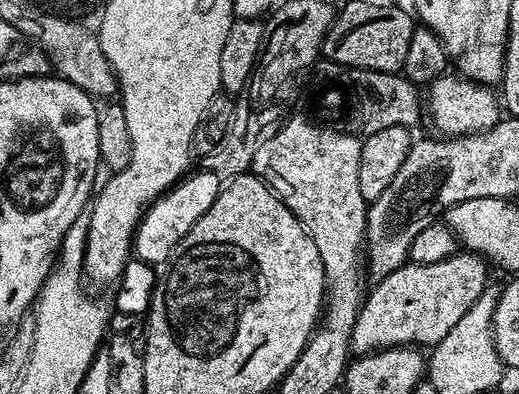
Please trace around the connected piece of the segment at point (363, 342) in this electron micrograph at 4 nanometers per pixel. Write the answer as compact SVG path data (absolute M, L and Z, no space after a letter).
M455 253L432 265L407 262L400 269L388 273L373 284L374 288L369 288L368 294L362 300L362 308L358 311L350 338L351 352L360 356L368 355L371 351L383 351L385 347L417 345L422 349L433 348L435 343L439 343L448 334L448 329L452 329L452 325L456 325L456 321L460 321L460 317L464 317L468 309L472 309L472 301L476 301L476 297L480 297L487 290L486 267L488 268L487 260L481 255Z

